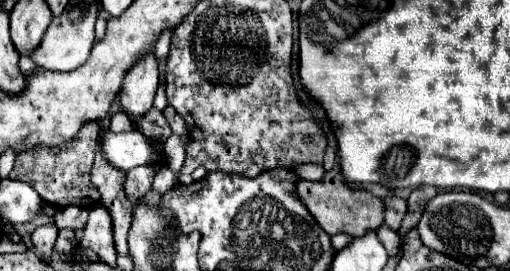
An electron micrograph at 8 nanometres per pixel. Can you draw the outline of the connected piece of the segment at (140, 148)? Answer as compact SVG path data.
M110 130L100 134L100 154L110 166L124 172L148 164L152 156L162 156L158 144L146 138L142 132L114 134Z

